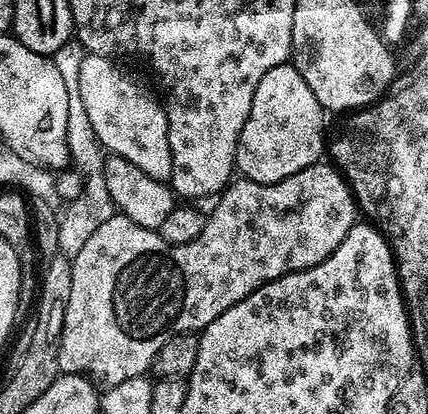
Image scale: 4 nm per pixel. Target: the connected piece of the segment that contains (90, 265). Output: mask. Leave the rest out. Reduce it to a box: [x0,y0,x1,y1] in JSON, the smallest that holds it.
[59,164,357,390]

